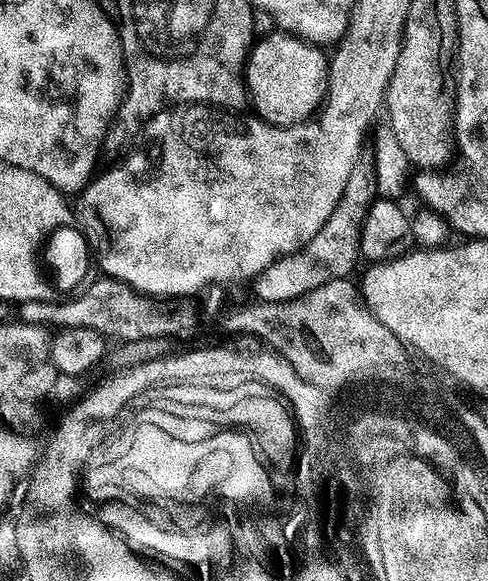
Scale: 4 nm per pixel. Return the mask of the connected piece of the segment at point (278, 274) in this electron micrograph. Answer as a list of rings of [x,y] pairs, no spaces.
[[[350,184],[342,192],[342,200],[330,212],[330,220],[314,236],[314,240],[307,242],[300,250],[287,254],[284,258],[276,259],[270,268],[266,268],[251,279],[250,287],[258,302],[285,302],[300,298],[310,293],[314,288],[322,288],[322,284],[330,284],[330,280],[348,278],[360,257],[360,229],[366,220],[366,212],[374,201],[374,190],[371,185],[356,186]]]

